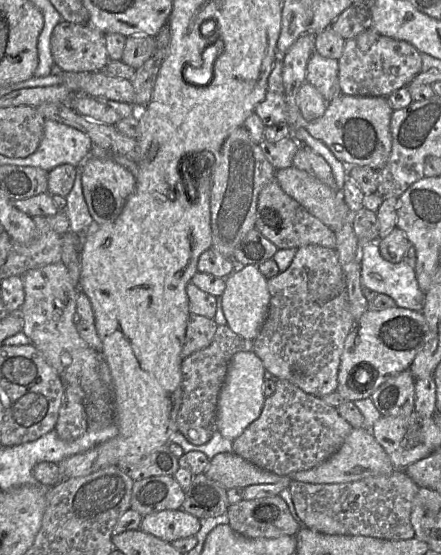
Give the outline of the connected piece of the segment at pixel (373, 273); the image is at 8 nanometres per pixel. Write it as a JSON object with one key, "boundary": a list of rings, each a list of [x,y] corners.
{"boundary":[[[377,242],[361,244],[358,261],[363,288],[391,297],[398,307],[418,312],[422,310],[425,293],[419,289],[414,269],[407,261],[391,263],[385,260],[380,254]]]}

